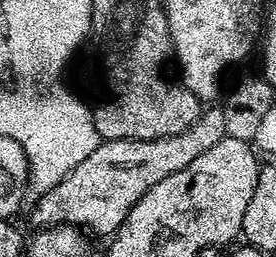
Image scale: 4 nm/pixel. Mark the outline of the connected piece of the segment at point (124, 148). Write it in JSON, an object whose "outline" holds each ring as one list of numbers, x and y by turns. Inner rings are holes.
{"outline":[[204,110,199,120,188,131,182,131,176,135,160,139,104,139,100,141,97,149,93,149,93,153,89,153,89,157,85,157,85,161,81,161,77,169,73,169,62,181,53,185,53,189,38,196,39,204,35,207,36,221,39,225,76,225,85,228,88,232,96,231,104,237,114,235,116,228,123,223,129,213,129,209,133,209,133,205,137,205,139,198,153,185,157,185,157,181,163,181,165,177,169,177,169,173,177,173,177,169,185,169,189,161,194,161,196,157,201,157,201,153,213,149,217,141,228,138,225,119,222,110]]}

